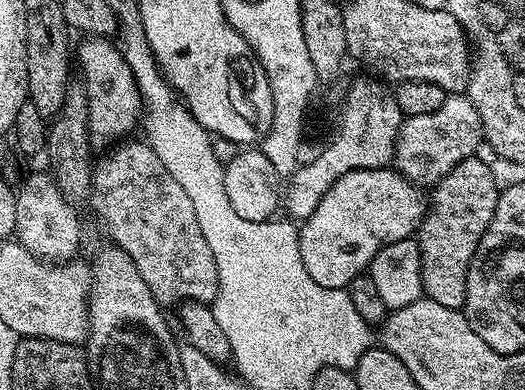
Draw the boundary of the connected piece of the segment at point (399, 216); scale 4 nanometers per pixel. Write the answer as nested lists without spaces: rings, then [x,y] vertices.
[[[393,167],[369,168],[344,174],[320,198],[320,206],[298,229],[304,270],[320,286],[346,288],[369,269],[372,258],[392,242],[411,239],[428,207],[423,189]]]

